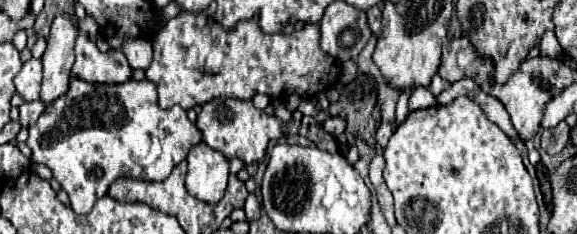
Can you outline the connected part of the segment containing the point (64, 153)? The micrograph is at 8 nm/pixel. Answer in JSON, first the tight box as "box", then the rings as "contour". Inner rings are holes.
{"box":[27,78,201,214],"contour":[[[71,78],[71,82],[69,82],[69,90],[65,92],[65,94],[61,94],[57,100],[53,100],[47,108],[45,108],[45,112],[39,116],[39,120],[37,120],[37,124],[33,126],[33,128],[29,128],[29,138],[27,138],[27,144],[29,144],[29,148],[33,150],[33,158],[31,158],[31,162],[41,162],[41,164],[45,164],[45,166],[49,166],[51,168],[51,172],[53,172],[53,178],[61,184],[61,188],[69,194],[69,198],[71,198],[71,208],[77,212],[77,214],[89,214],[91,212],[91,208],[93,208],[93,204],[95,204],[95,196],[97,196],[97,200],[99,198],[103,198],[105,194],[107,194],[107,190],[109,190],[109,186],[111,186],[111,182],[115,182],[115,180],[119,180],[119,178],[137,178],[137,180],[147,180],[147,182],[163,182],[169,174],[171,174],[171,170],[179,164],[179,162],[183,162],[185,158],[187,158],[187,154],[189,154],[189,150],[195,146],[195,144],[199,144],[201,142],[201,130],[187,118],[187,114],[185,114],[185,110],[181,108],[181,106],[171,106],[171,108],[167,108],[167,110],[161,110],[159,108],[159,104],[157,104],[157,86],[151,82],[151,80],[129,80],[129,82],[123,82],[123,84],[91,84],[91,82],[85,82],[85,80],[81,80],[81,78]]]}

